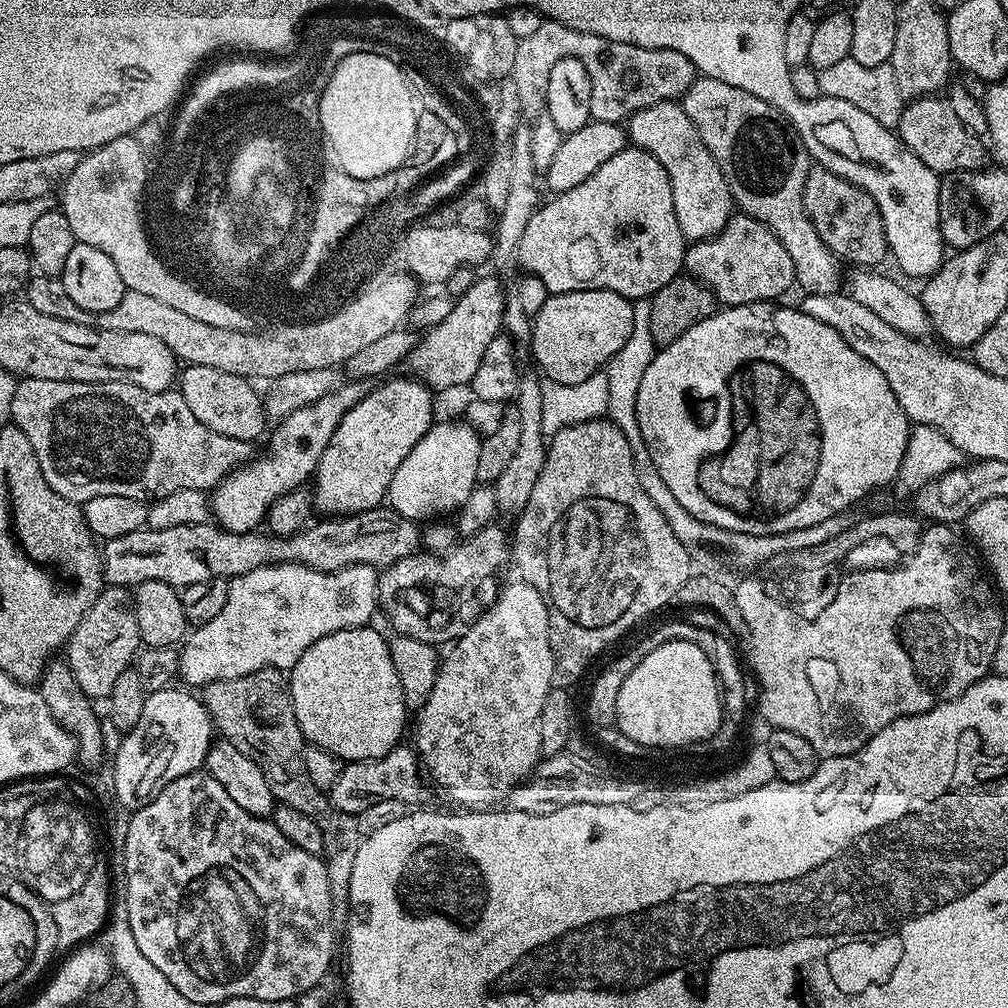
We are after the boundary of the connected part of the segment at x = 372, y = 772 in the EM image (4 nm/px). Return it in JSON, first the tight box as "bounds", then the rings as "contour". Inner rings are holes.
{"bounds":[330,746,422,816],"contour":[[[397,746],[377,760],[353,760],[345,763],[338,774],[338,782],[330,790],[332,805],[338,810],[359,816],[362,810],[370,810],[383,800],[401,800],[403,804],[411,805],[412,800],[420,796],[420,776],[422,780],[422,764],[410,749]]]}

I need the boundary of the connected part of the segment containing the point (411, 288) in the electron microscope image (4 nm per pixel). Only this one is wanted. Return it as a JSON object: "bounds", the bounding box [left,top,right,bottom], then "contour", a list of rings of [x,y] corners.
{"bounds":[22,275,418,382],"contour":[[[33,275],[23,287],[22,296],[30,306],[34,306],[34,310],[47,314],[49,318],[91,324],[98,330],[150,334],[150,338],[158,338],[158,342],[170,346],[177,361],[185,365],[214,366],[214,370],[226,370],[226,374],[271,382],[282,374],[347,365],[348,360],[358,354],[358,350],[363,350],[368,343],[382,338],[382,334],[390,334],[407,321],[409,312],[418,301],[416,287],[418,281],[415,276],[388,280],[387,284],[368,293],[368,296],[345,304],[333,316],[326,316],[325,322],[319,323],[319,327],[284,328],[283,331],[255,338],[250,335],[240,336],[240,333],[233,330],[222,330],[222,326],[198,322],[198,318],[190,318],[189,315],[182,314],[182,310],[174,310],[174,306],[166,306],[166,302],[158,302],[158,298],[153,298],[150,294],[137,292],[125,291],[122,302],[118,302],[114,310],[93,315],[74,306],[74,301],[66,294],[59,276]]]}

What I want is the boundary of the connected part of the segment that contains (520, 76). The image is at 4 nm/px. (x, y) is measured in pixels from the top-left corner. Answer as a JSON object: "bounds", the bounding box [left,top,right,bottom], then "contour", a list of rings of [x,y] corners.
{"bounds":[510,19,698,124],"contour":[[[545,19],[542,26],[538,26],[535,34],[529,34],[517,42],[514,55],[513,70],[510,83],[516,91],[515,103],[520,105],[521,113],[525,117],[535,118],[545,111],[546,86],[550,82],[550,70],[554,70],[554,62],[562,58],[578,58],[582,66],[586,66],[586,74],[590,74],[590,110],[593,120],[614,122],[620,124],[627,121],[638,110],[654,106],[658,102],[667,100],[679,101],[690,90],[690,86],[698,77],[694,62],[686,58],[686,54],[678,54],[678,50],[665,48],[643,48],[633,44],[614,44],[611,40],[602,38],[598,34],[586,34],[582,30],[574,30],[557,20]]]}

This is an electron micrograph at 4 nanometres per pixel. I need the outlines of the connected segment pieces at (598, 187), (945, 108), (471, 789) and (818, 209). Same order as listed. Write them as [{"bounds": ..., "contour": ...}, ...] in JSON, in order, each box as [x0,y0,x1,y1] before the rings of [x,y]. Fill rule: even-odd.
[{"bounds":[516,146,686,302],"contour":[[[626,146],[614,158],[610,158],[604,165],[598,166],[586,182],[581,182],[579,186],[574,186],[574,190],[566,190],[551,197],[552,201],[541,203],[536,209],[536,213],[530,218],[530,226],[526,226],[526,234],[522,234],[522,242],[516,251],[518,264],[524,267],[523,271],[529,276],[542,278],[542,282],[548,284],[549,293],[577,292],[578,290],[610,290],[614,294],[622,294],[626,299],[633,302],[650,298],[666,282],[670,282],[674,277],[681,275],[684,266],[684,249],[686,241],[682,230],[678,226],[678,218],[674,214],[674,194],[670,186],[670,178],[666,174],[664,167],[658,162],[658,158],[651,156],[644,148]]]},{"bounds":[894,94,990,174],"contour":[[[940,94],[922,96],[905,103],[901,120],[894,131],[900,137],[900,142],[937,174],[979,172],[990,160],[985,141],[966,130],[962,118],[954,114],[954,106],[950,106],[948,99]]]},{"bounds":[416,582,556,810],"contour":[[[515,582],[516,584],[508,584],[505,583],[503,587],[500,589],[500,596],[496,599],[496,603],[492,604],[488,607],[486,611],[483,612],[480,617],[469,628],[463,629],[462,635],[447,649],[446,655],[443,657],[442,663],[440,665],[440,672],[436,675],[436,681],[434,682],[434,690],[430,690],[430,698],[426,703],[424,703],[421,708],[418,709],[418,715],[420,716],[416,720],[416,740],[420,744],[424,744],[424,756],[422,752],[422,764],[426,769],[426,776],[433,780],[434,783],[437,784],[438,787],[444,791],[444,796],[449,800],[449,805],[455,806],[460,810],[488,810],[493,806],[499,805],[496,804],[499,800],[503,801],[507,796],[514,791],[516,787],[520,784],[523,784],[525,780],[528,779],[529,776],[532,775],[536,770],[536,765],[540,763],[542,759],[542,753],[540,751],[540,747],[542,746],[542,734],[540,733],[540,719],[542,718],[542,706],[546,703],[546,694],[550,694],[554,687],[554,681],[556,678],[556,655],[554,654],[554,650],[552,649],[552,627],[550,626],[550,618],[548,617],[548,607],[546,606],[546,602],[542,598],[542,594],[540,591],[534,586],[530,586],[529,584],[525,584],[523,582]]]},{"bounds":[804,166,889,266],"contour":[[[819,166],[809,171],[804,183],[804,209],[810,222],[814,222],[814,230],[818,230],[818,238],[822,238],[841,261],[848,263],[849,260],[852,266],[880,266],[884,256],[886,260],[889,255],[882,214],[874,198],[838,174]]]}]

